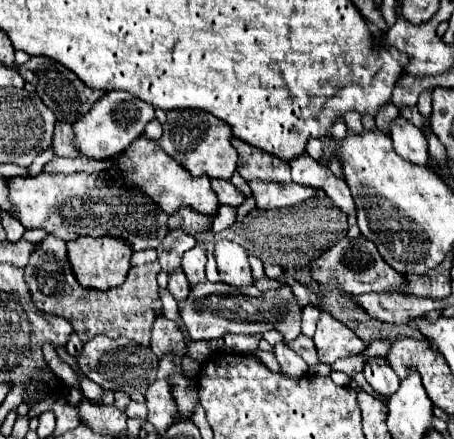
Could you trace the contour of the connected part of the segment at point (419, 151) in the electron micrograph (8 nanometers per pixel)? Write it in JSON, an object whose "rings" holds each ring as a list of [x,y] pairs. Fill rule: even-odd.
{"rings":[[[403,116],[395,118],[391,124],[391,138],[395,144],[395,152],[417,164],[417,166],[429,166],[429,150],[427,150],[427,138],[423,132],[407,122]]]}

